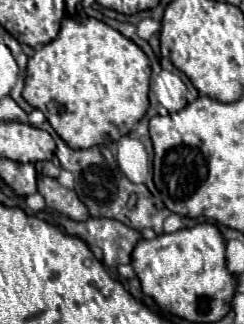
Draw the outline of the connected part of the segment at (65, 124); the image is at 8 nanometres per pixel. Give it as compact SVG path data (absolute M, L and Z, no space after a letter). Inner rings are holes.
M65 18L61 22L59 36L35 50L35 54L29 58L23 98L27 104L45 114L53 130L71 148L91 148L103 142L117 142L121 136L129 134L131 128L145 116L149 108L149 80L149 58L135 42L95 18Z

